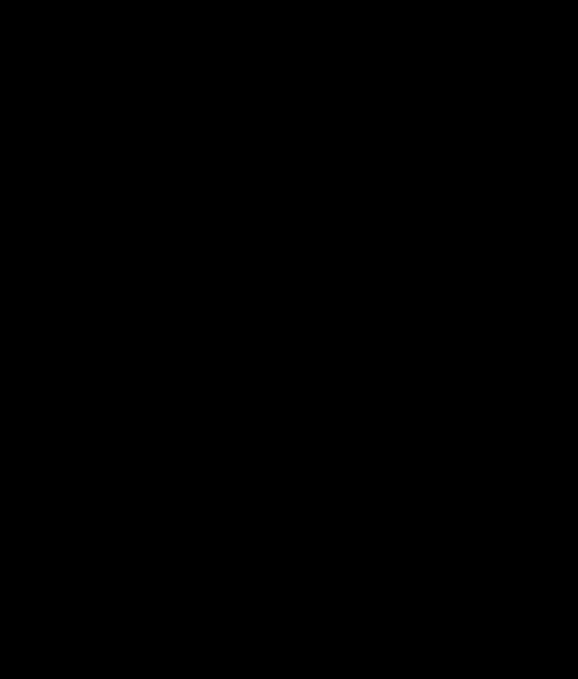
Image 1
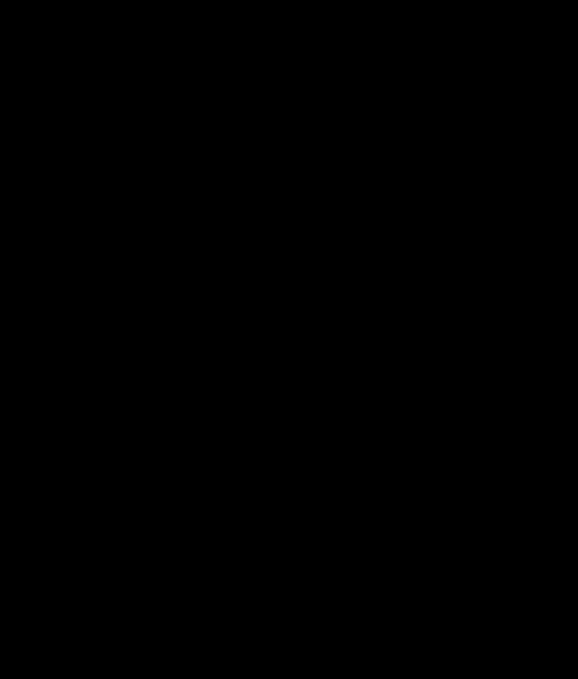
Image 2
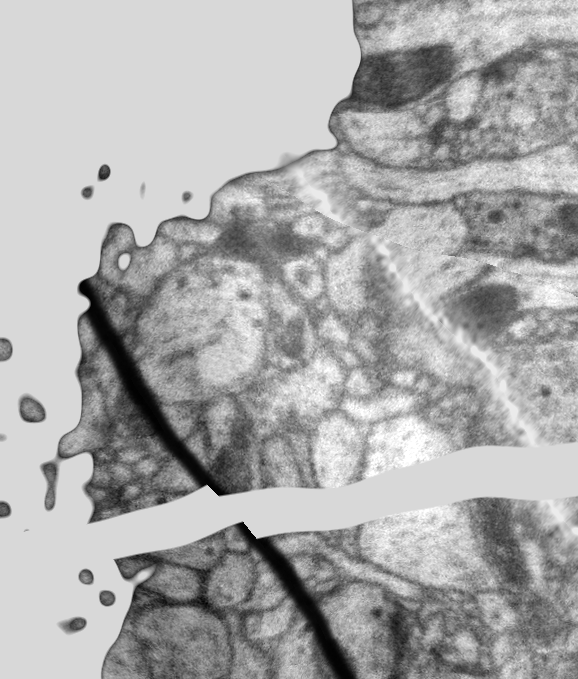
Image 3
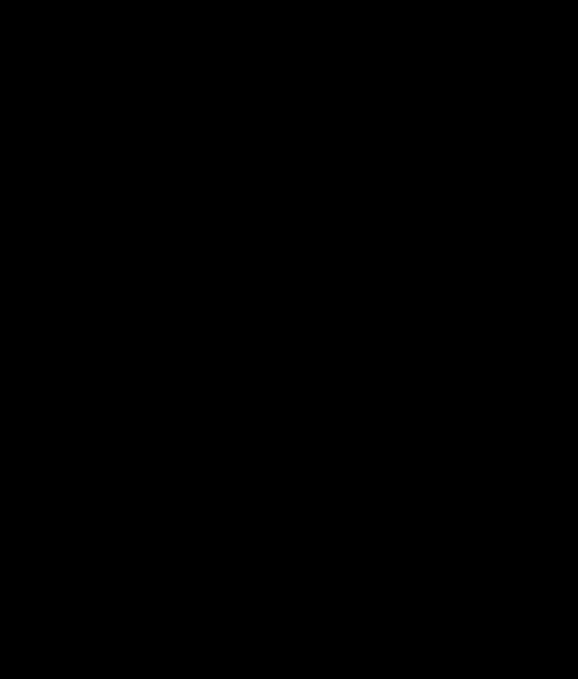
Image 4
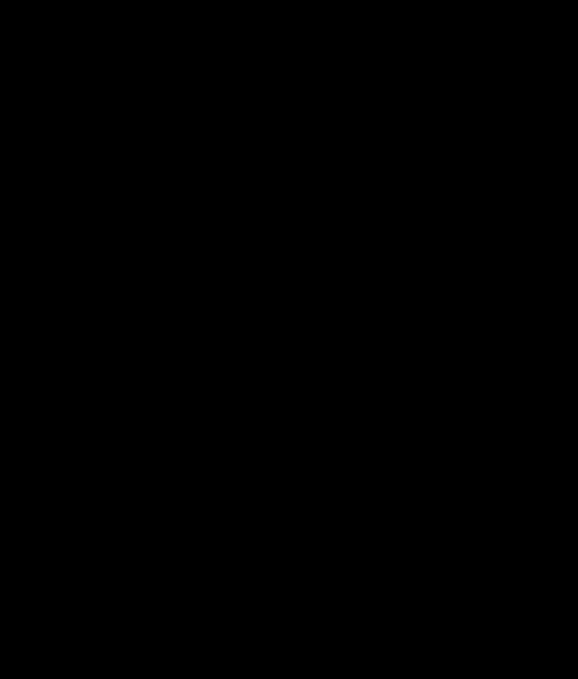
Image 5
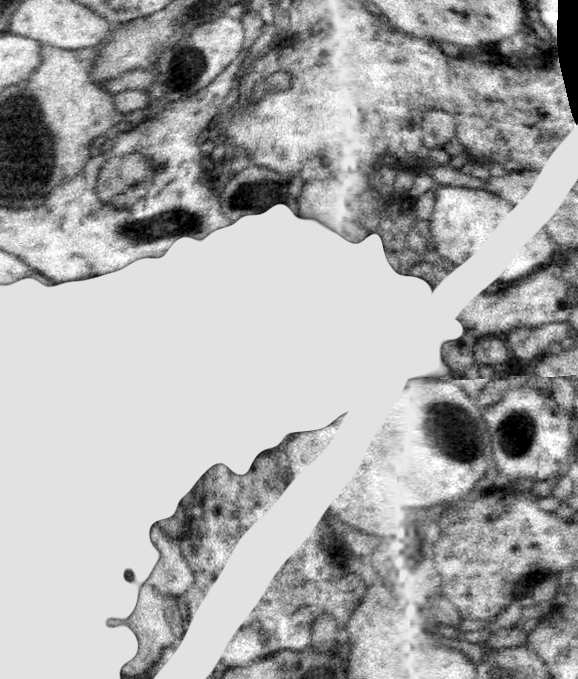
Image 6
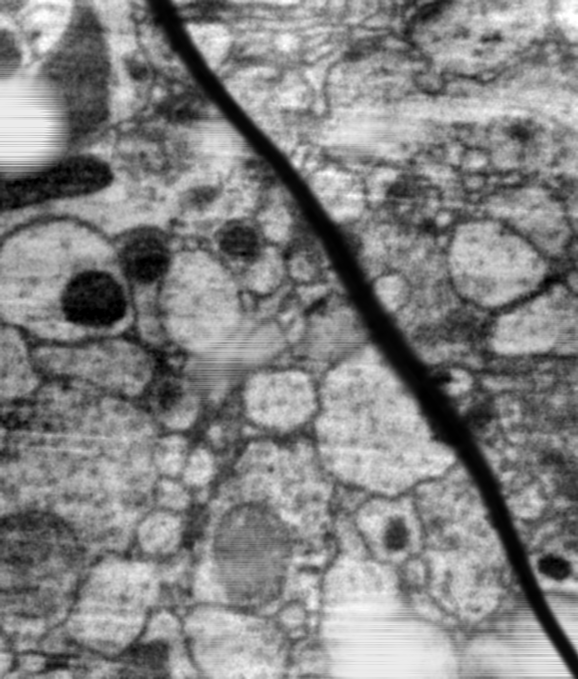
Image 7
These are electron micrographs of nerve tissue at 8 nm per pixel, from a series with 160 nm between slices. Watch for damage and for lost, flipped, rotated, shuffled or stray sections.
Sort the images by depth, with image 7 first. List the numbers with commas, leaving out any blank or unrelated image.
7, 6, 3

